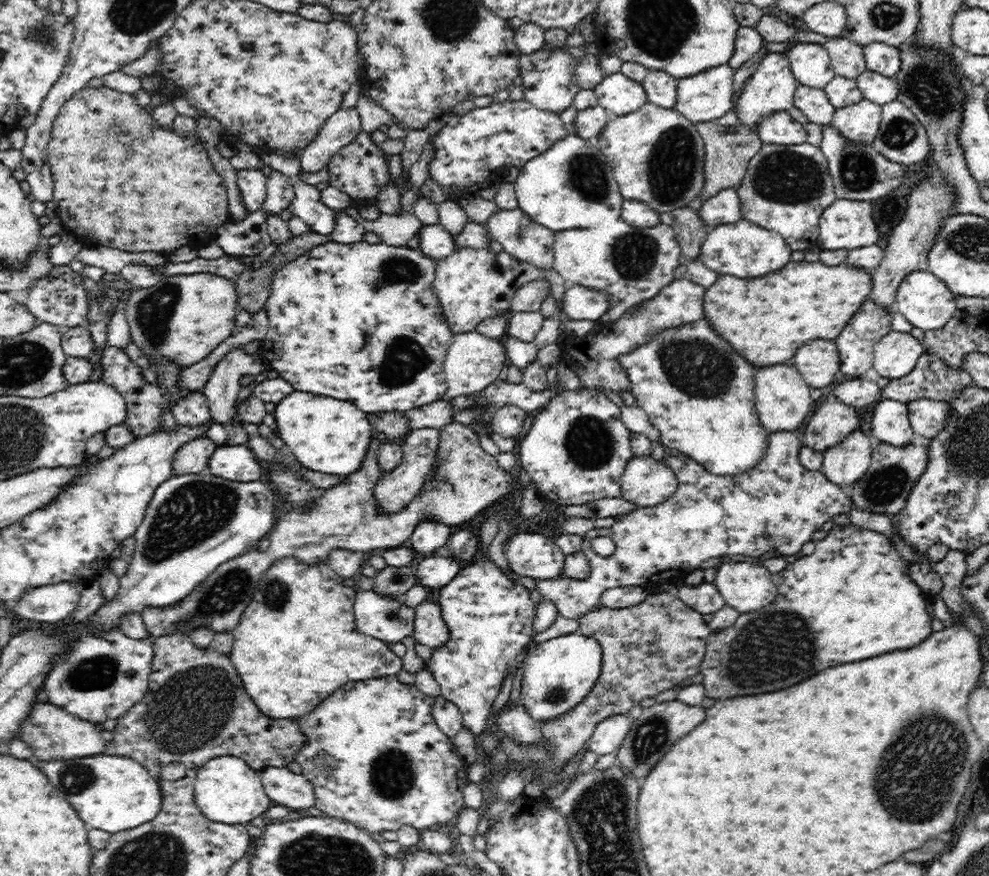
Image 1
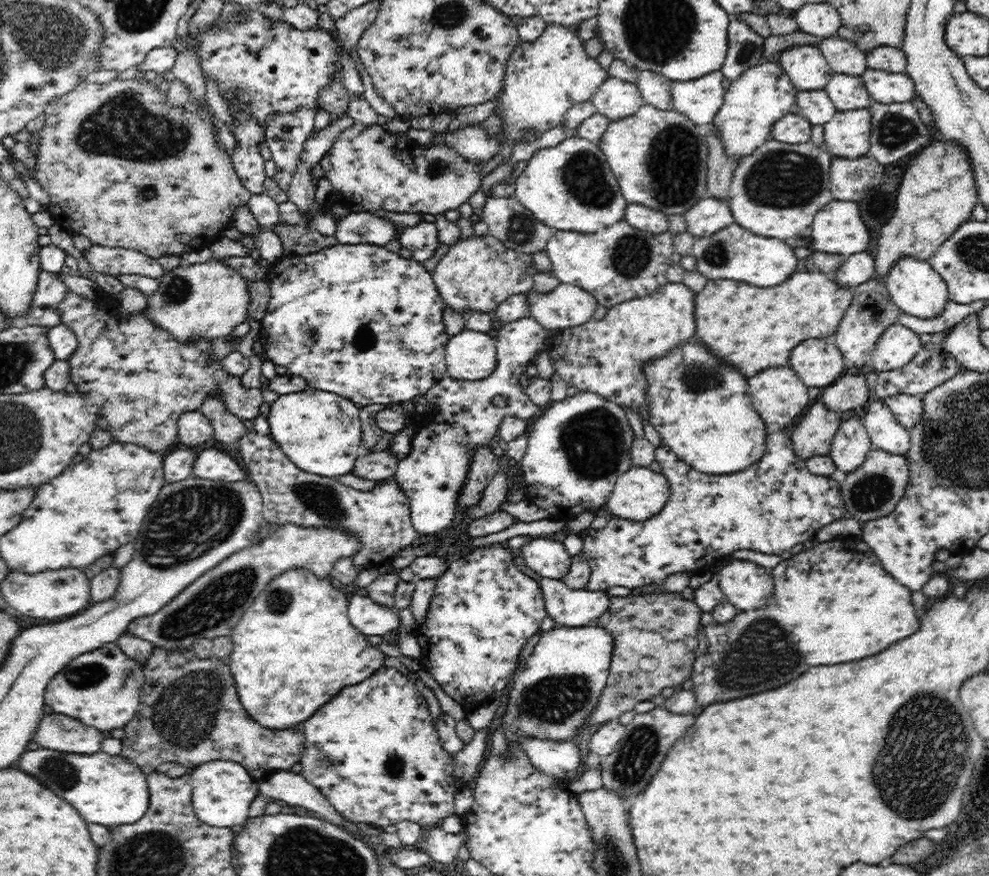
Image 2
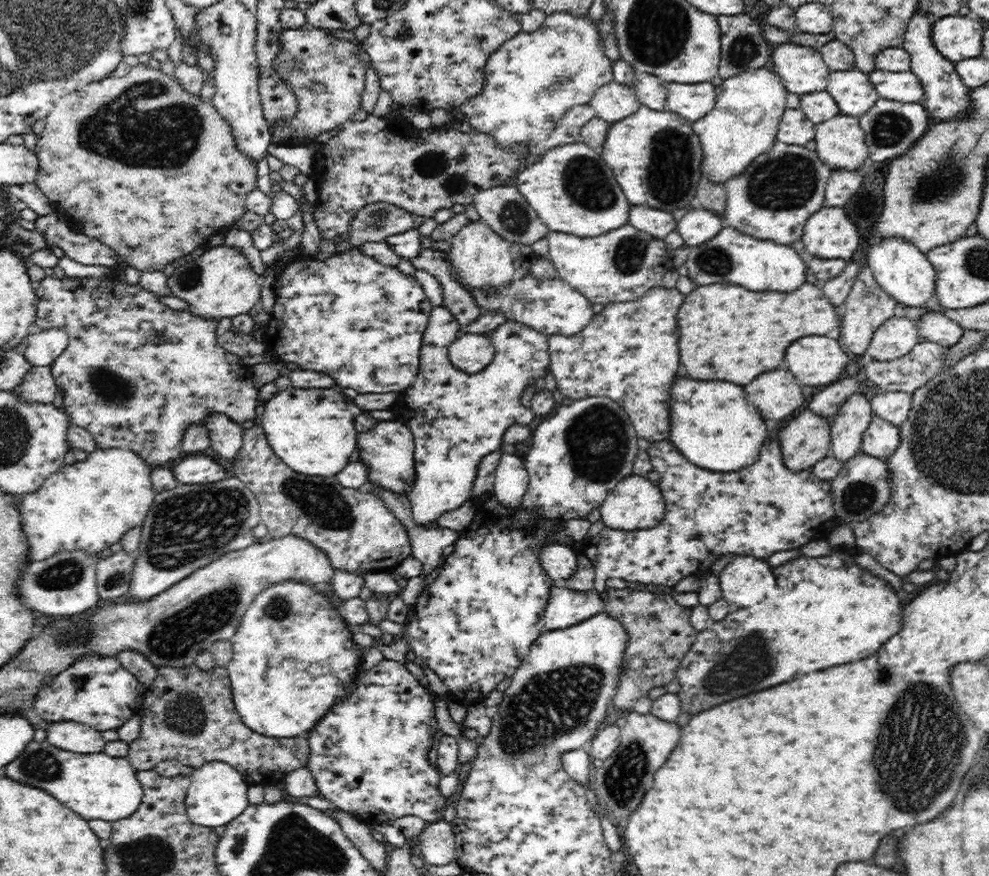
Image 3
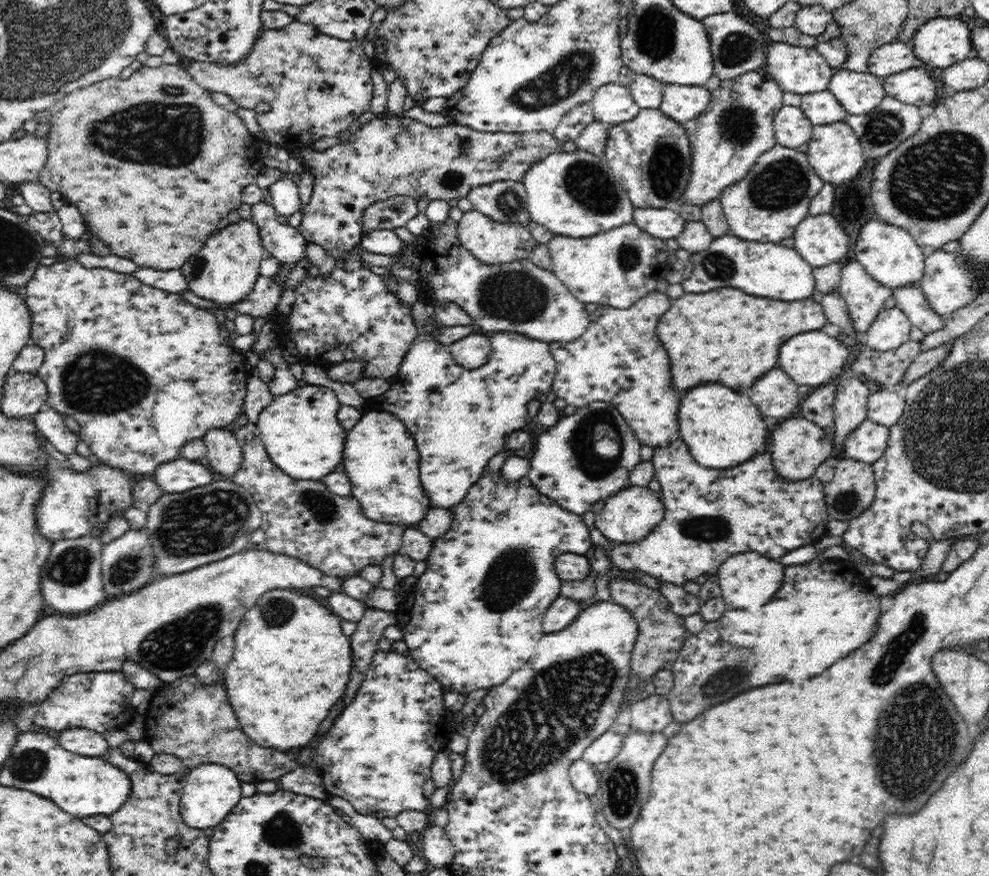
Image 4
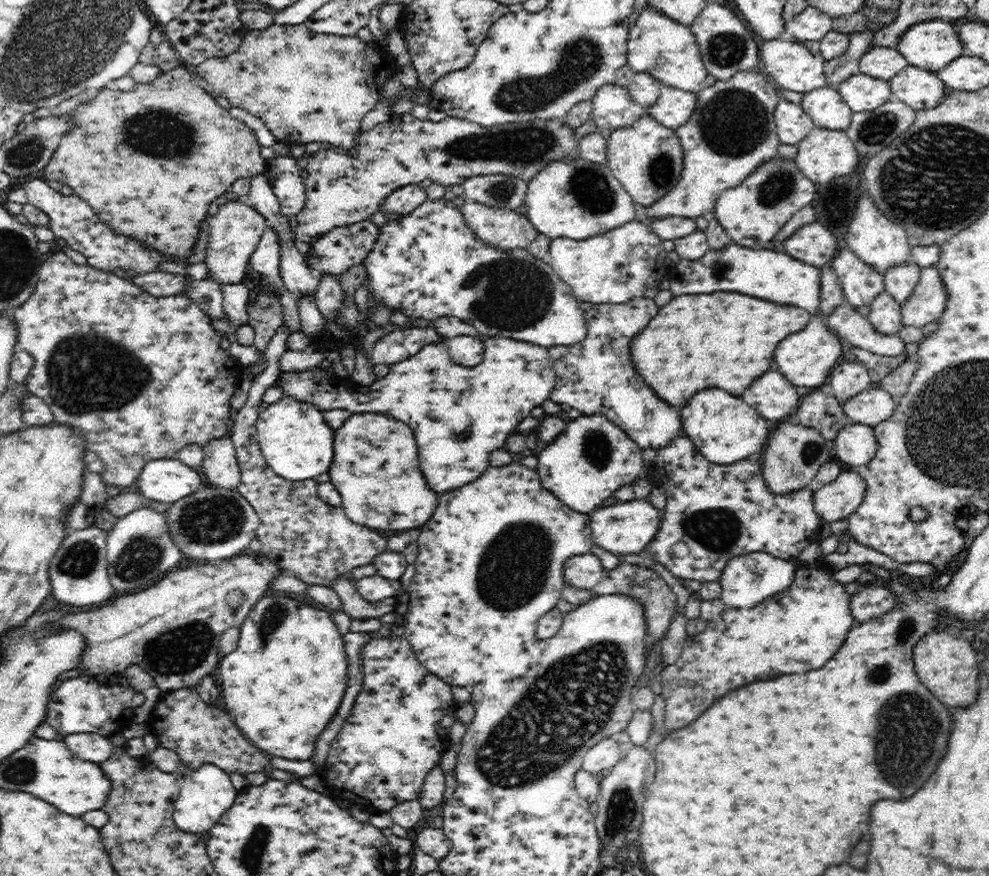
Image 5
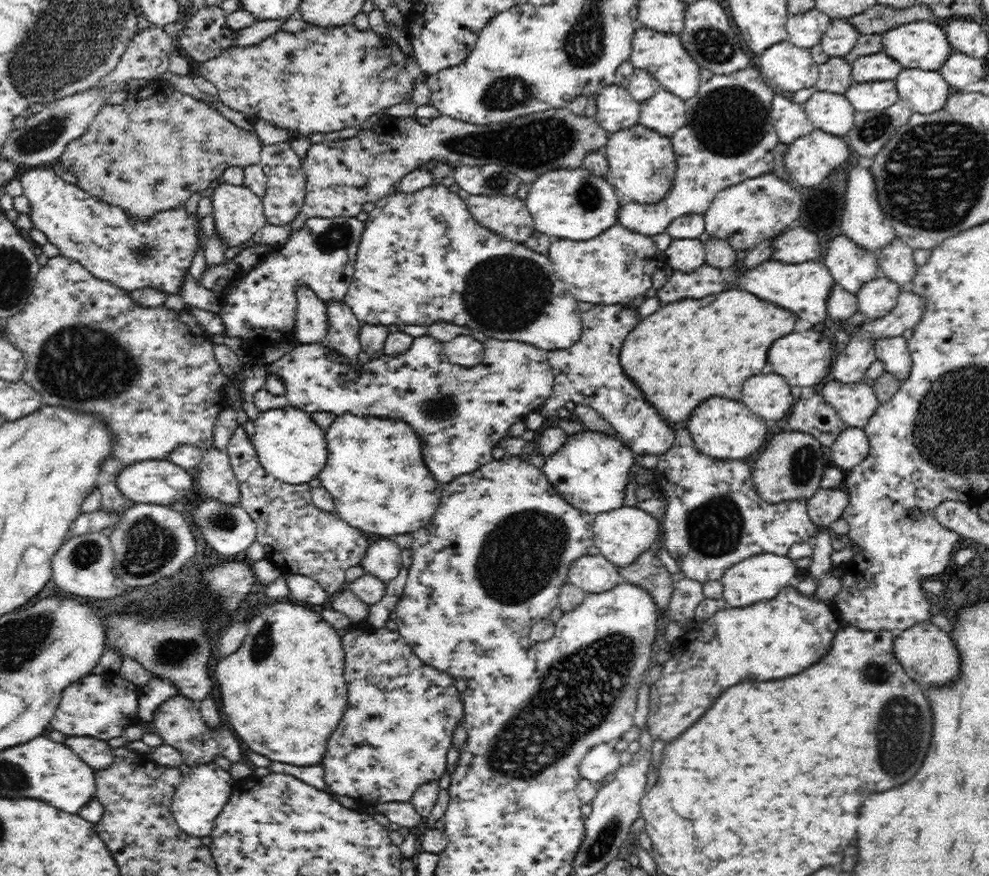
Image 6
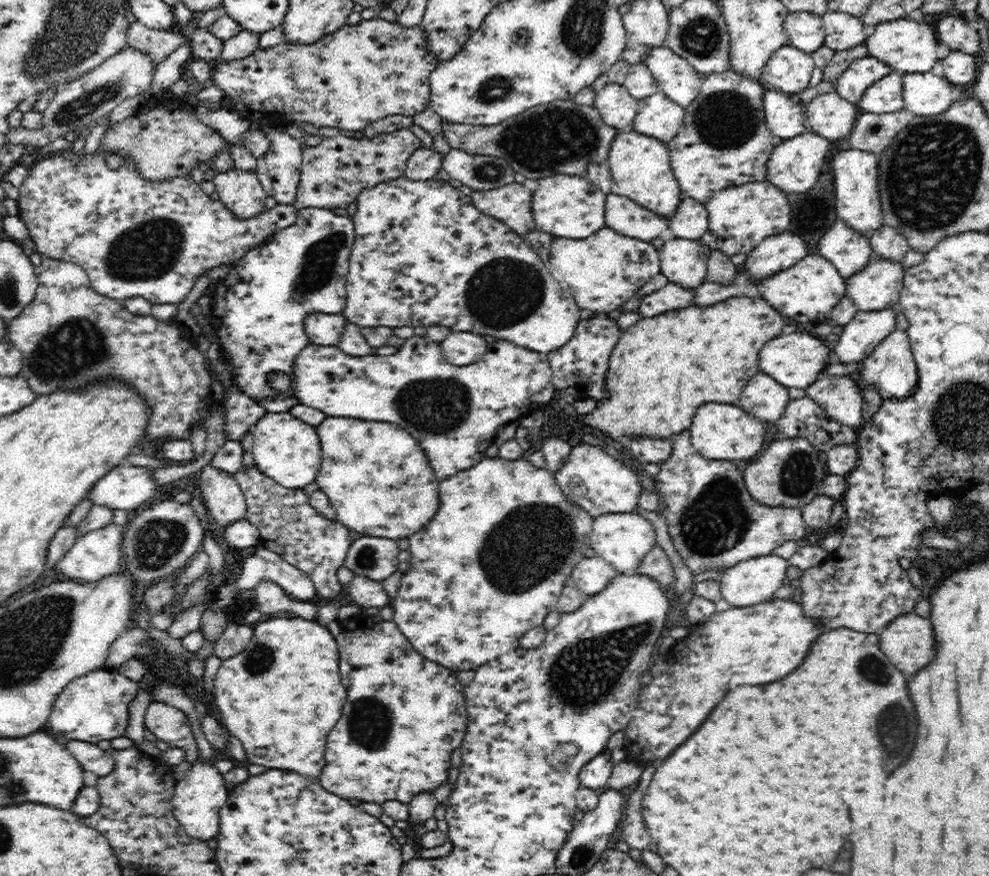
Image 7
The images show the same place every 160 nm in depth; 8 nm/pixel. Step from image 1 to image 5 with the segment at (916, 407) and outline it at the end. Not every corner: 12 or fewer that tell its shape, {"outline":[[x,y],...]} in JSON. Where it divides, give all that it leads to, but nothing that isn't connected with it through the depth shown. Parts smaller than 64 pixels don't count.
{"outline":[[868,388],[843,404],[850,423],[875,427],[894,415],[898,397]]}

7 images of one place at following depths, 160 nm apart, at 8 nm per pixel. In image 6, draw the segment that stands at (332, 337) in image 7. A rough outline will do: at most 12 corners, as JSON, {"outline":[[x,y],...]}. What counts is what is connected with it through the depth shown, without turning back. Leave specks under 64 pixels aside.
{"outline":[[296,287],[295,340],[320,343],[328,330],[326,303]]}

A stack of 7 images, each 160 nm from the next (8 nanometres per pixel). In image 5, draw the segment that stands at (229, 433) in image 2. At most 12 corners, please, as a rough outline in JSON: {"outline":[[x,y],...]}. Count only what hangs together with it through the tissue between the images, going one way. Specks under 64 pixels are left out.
{"outline":[[229,436],[203,446],[212,486],[236,488],[241,468]]}

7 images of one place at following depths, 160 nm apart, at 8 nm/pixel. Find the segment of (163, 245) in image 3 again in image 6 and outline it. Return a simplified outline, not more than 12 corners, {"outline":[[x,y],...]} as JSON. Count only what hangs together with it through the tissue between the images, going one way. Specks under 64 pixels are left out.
{"outline":[[175,91],[105,103],[56,160],[132,221],[263,144]]}

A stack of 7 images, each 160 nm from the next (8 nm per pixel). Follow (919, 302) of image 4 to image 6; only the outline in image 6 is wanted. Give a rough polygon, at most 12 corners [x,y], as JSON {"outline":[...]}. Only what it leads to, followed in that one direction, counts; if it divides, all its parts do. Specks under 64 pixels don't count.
{"outline":[[894,239],[877,255],[884,277],[905,290],[915,279],[913,248]]}

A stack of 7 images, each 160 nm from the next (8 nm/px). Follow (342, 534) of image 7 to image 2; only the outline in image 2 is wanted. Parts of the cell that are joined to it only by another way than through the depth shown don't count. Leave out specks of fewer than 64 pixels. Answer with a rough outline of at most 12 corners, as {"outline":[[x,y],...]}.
{"outline":[[248,431],[266,523],[341,528],[356,566],[424,544],[395,476],[366,492],[304,472]]}

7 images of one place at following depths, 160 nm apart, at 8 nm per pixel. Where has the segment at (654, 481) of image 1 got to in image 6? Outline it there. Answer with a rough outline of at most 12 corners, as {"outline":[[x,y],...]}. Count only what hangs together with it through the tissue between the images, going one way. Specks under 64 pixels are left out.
{"outline":[[634,506],[593,516],[592,543],[628,566],[658,536],[658,519]]}

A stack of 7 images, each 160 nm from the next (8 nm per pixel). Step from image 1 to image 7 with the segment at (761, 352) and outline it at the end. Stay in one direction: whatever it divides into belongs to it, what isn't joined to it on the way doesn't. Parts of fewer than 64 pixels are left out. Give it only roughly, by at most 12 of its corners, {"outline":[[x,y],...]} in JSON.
{"outline":[[762,298],[642,317],[584,418],[670,438],[734,404],[782,334]]}

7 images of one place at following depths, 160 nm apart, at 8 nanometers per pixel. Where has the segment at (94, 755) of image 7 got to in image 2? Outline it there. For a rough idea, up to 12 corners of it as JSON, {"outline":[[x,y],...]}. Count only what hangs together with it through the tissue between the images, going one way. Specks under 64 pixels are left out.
{"outline":[[64,714],[42,716],[33,740],[68,754],[101,752],[102,731]]}

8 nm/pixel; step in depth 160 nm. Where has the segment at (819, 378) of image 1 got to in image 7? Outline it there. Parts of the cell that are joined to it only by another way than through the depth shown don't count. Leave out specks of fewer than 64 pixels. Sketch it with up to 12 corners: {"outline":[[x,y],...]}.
{"outline":[[806,332],[760,350],[760,370],[788,388],[825,375],[828,348]]}

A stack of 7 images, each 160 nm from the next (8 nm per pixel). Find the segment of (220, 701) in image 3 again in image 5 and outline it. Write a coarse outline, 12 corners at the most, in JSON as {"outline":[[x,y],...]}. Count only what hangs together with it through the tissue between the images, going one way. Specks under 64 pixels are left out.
{"outline":[[162,693],[146,724],[195,771],[272,769],[221,704]]}

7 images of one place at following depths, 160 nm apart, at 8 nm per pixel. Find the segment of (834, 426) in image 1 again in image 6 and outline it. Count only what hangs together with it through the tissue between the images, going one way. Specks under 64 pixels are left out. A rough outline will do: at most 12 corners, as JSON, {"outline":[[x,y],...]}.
{"outline":[[810,433],[776,434],[752,472],[770,503],[809,499],[830,462]]}

